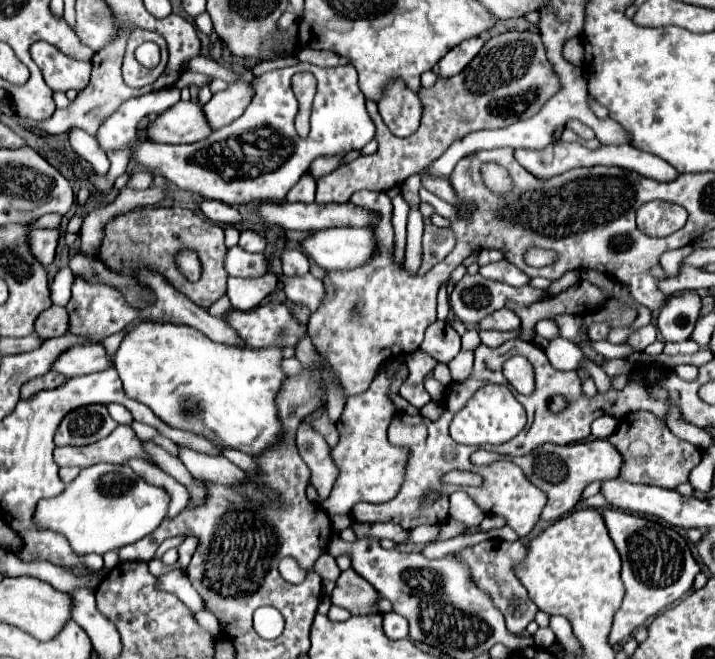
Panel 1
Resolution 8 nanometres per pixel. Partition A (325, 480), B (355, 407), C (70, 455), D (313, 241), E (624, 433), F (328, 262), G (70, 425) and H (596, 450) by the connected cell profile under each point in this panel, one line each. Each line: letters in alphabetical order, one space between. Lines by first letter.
A
B
C
D F
E
G
H

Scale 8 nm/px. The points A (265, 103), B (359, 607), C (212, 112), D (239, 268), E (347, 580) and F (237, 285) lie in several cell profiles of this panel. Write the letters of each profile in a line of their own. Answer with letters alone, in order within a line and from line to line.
A
B E
C
D
F

